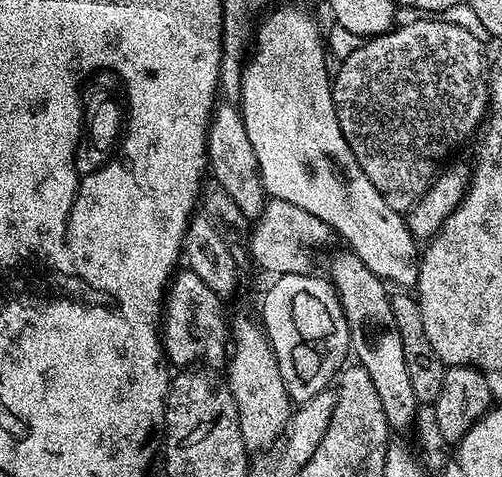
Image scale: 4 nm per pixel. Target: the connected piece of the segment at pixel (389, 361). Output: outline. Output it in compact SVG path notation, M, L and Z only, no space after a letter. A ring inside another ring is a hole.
M341 249L330 259L328 278L334 284L334 292L348 321L350 349L357 366L363 367L376 385L380 405L384 405L384 417L391 432L406 431L414 423L414 414L420 410L417 397L412 393L412 377L408 377L408 365L404 361L404 345L396 325L394 310L390 304L391 292L387 284L356 253Z

